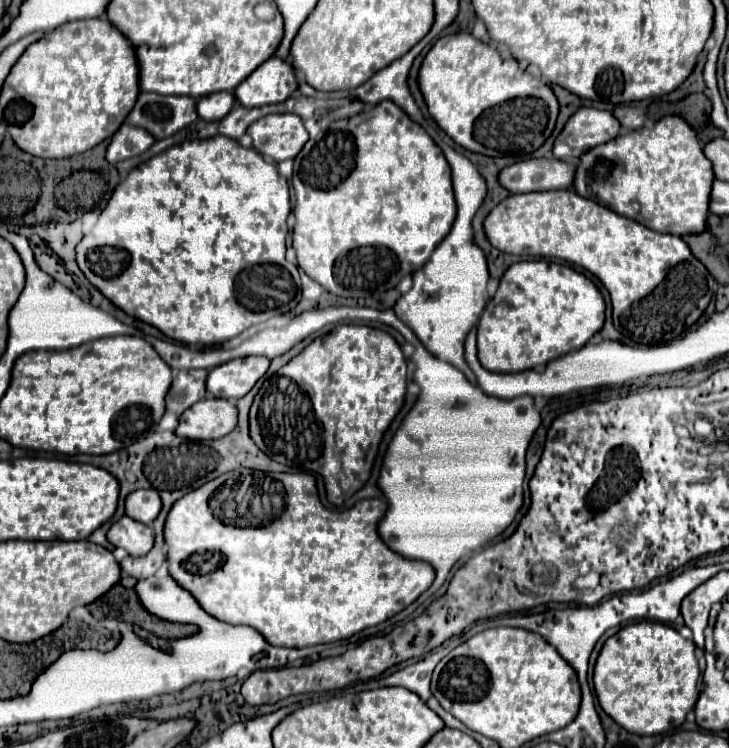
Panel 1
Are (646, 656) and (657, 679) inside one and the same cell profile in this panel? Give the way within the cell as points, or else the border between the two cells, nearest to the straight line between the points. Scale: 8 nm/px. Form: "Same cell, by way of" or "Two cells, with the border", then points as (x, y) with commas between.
Same cell, by way of (647, 670)

